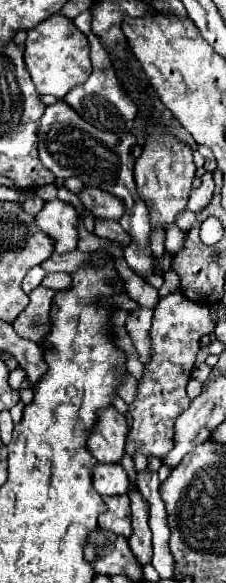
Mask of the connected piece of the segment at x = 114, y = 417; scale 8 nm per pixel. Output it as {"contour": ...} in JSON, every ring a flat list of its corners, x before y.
{"contour":[[108,407,108,411,100,413,96,427,92,427,92,435,88,435,86,447,100,463,120,463,126,435,128,427,124,415,114,407]]}

